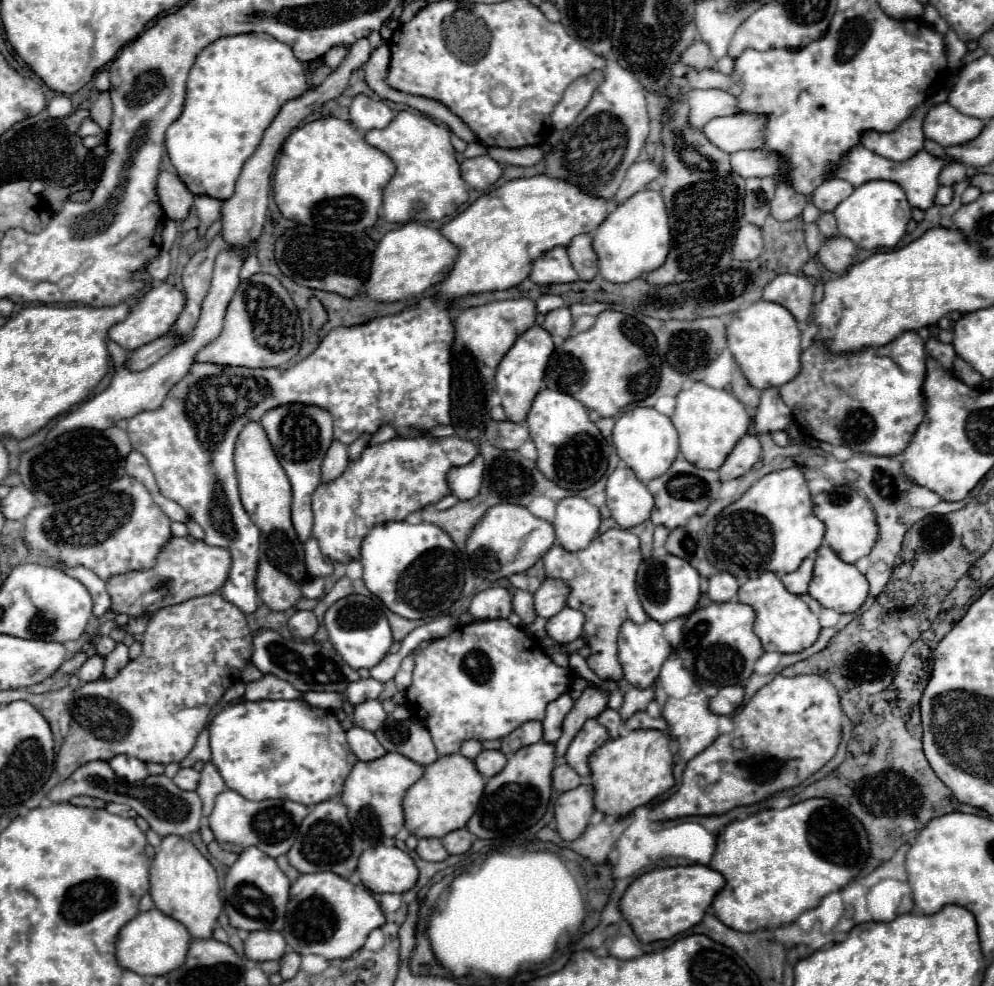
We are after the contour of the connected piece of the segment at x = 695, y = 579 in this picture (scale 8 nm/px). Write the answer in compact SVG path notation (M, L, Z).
M661 555L641 563L637 573L637 593L647 615L659 623L667 623L675 617L689 615L695 609L701 595L699 581L701 575L687 561L675 555Z

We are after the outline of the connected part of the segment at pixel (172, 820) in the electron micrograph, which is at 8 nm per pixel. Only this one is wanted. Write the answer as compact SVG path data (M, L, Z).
M91 761L81 765L71 777L67 777L65 781L59 781L49 793L47 799L53 803L59 801L69 801L75 795L89 795L89 797L97 797L103 799L105 803L113 801L113 803L125 803L131 809L137 811L137 815L141 815L149 827L165 837L165 835L181 835L187 837L193 831L199 829L199 819L201 819L201 799L197 793L193 791L183 791L179 789L169 777L165 775L157 775L157 777L147 777L145 781L139 783L129 783L123 781L121 777L117 777L113 773L113 769L109 767L109 763L105 761Z

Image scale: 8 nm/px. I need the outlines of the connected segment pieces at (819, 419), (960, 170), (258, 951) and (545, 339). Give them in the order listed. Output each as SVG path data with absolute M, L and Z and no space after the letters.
M905 331L881 347L835 355L819 341L801 353L801 373L779 387L803 435L847 445L857 453L899 455L925 417L925 343L917 331Z
M949 163L941 169L939 183L941 185L955 185L955 183L963 181L965 175L967 175L967 167L963 163Z
M259 931L249 933L249 939L245 941L245 955L253 961L269 961L269 959L281 959L287 949L285 937L279 931Z
M531 327L513 343L513 347L501 359L497 367L497 375L495 375L495 385L497 385L497 393L503 399L501 405L509 421L515 421L515 423L525 421L535 395L543 387L543 375L545 375L545 367L551 353L553 353L551 335L543 327Z

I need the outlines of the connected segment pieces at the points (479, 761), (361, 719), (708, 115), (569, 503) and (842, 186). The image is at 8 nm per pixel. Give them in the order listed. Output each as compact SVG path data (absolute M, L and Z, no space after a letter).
M483 751L479 753L479 757L475 757L475 765L479 769L479 773L483 773L483 777L493 777L497 775L507 763L507 757L501 751Z
M373 699L373 701L365 701L365 703L355 707L353 723L361 729L367 729L367 731L375 733L383 725L385 717L387 717L387 713L383 711L381 703L377 699Z
M693 89L687 95L687 99L691 105L689 123L695 127L703 127L707 121L711 121L715 117L737 113L737 97L731 93L725 93L725 91Z
M567 497L557 505L553 525L559 543L567 551L581 551L595 539L601 525L601 515L599 509L587 499Z
M827 179L811 193L811 199L821 211L833 211L839 205L839 201L847 199L851 193L853 185L847 185L847 181Z

